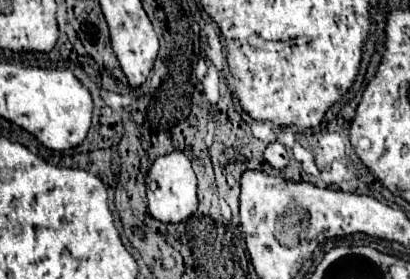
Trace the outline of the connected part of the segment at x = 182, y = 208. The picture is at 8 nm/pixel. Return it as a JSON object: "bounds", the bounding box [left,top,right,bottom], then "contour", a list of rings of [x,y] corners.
{"bounds":[146,151,197,223],"contour":[[[173,151],[155,159],[149,175],[146,177],[147,211],[162,223],[181,223],[197,211],[197,177],[191,167],[191,161],[181,151]]]}

